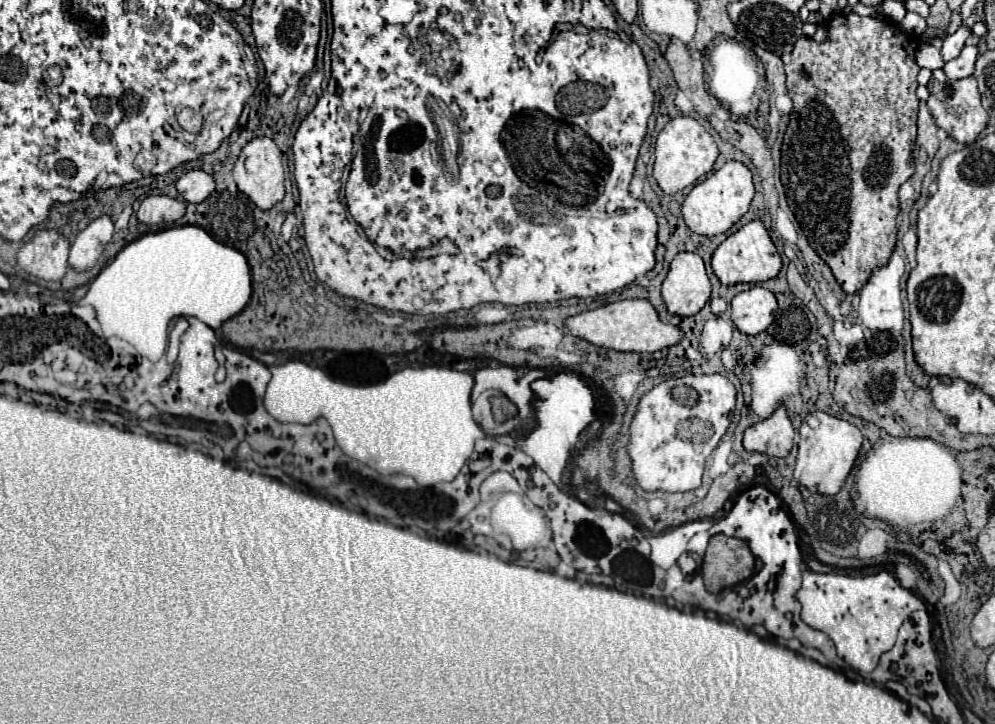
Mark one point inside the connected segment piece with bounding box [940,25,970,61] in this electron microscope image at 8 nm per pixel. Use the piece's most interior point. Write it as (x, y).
(953, 44)

